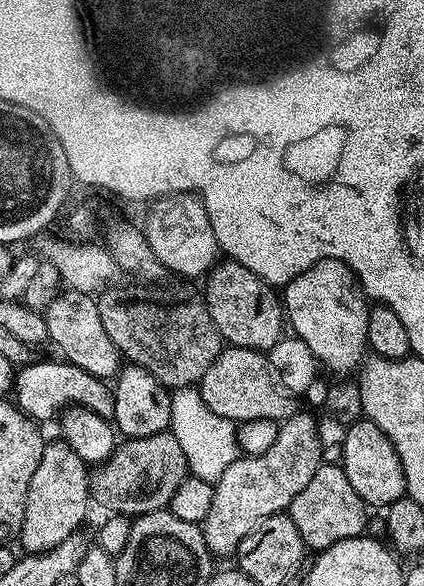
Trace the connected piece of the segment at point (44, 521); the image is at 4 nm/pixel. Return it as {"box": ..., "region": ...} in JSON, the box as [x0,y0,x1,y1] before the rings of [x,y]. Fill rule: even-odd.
{"box":[17,440,89,554],"region":[[[48,440],[43,447],[41,463],[33,471],[25,499],[25,519],[17,538],[28,554],[44,553],[57,543],[65,543],[74,533],[80,532],[83,520],[87,517],[89,502],[89,465],[73,451],[67,441]]]}

